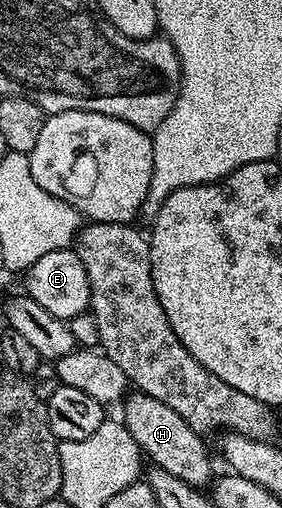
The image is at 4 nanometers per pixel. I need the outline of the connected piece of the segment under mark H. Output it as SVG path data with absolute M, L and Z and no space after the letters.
M137 390L125 397L121 408L120 419L128 434L136 438L138 448L147 461L154 460L150 462L168 470L168 474L176 474L176 478L188 482L188 486L193 488L205 489L211 483L210 452L202 441L205 439L196 430L192 430L192 426L188 426L188 422L184 422L184 418L176 414L176 410Z

